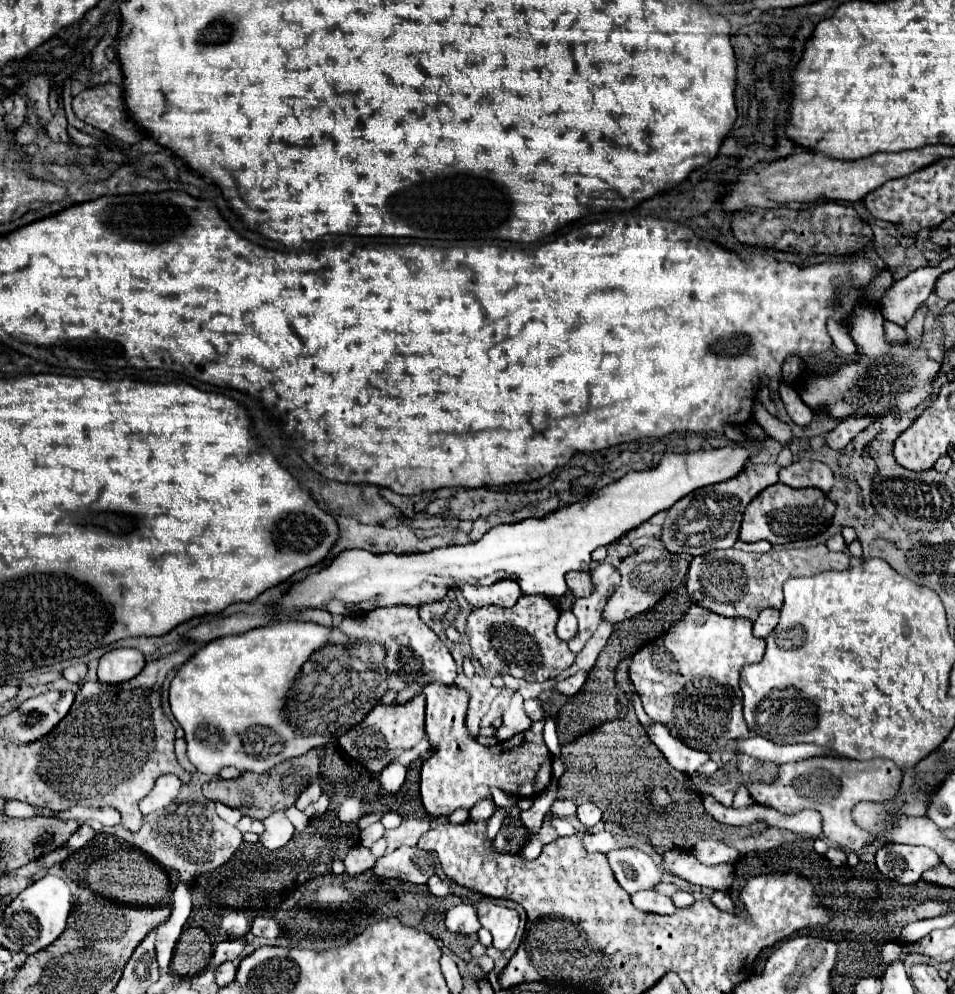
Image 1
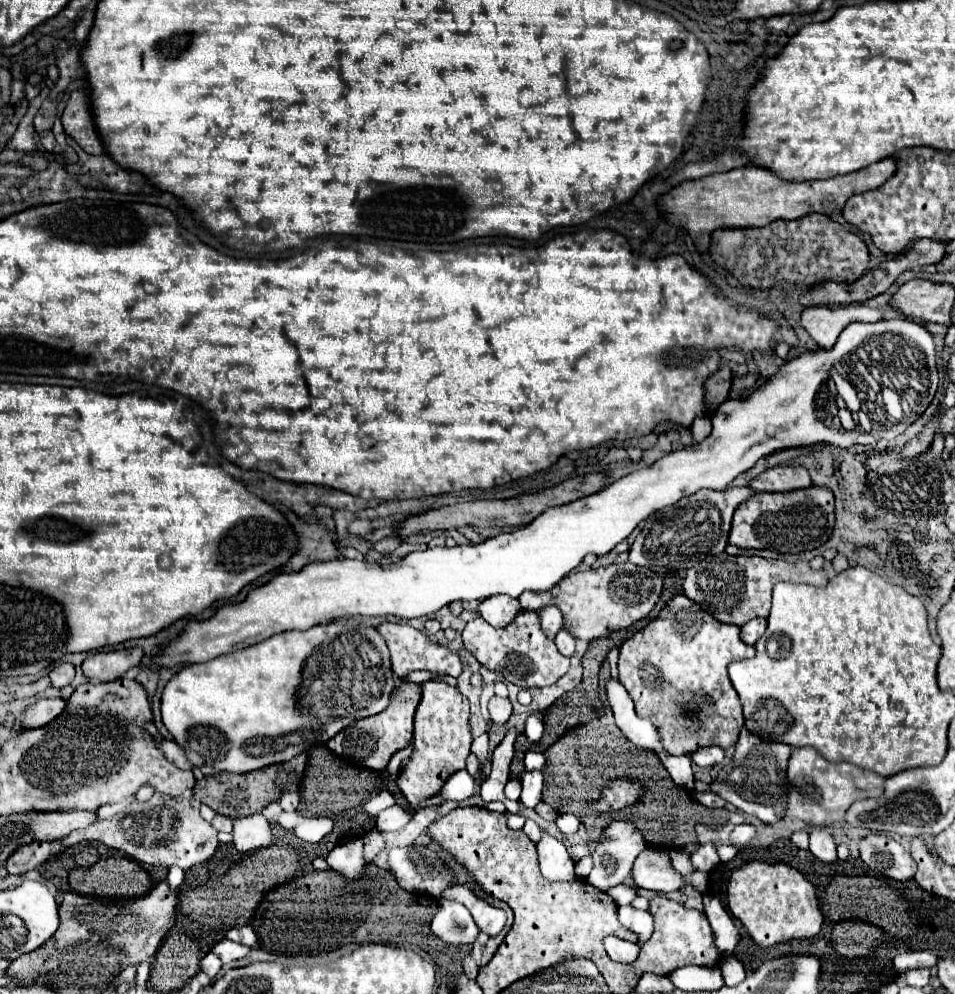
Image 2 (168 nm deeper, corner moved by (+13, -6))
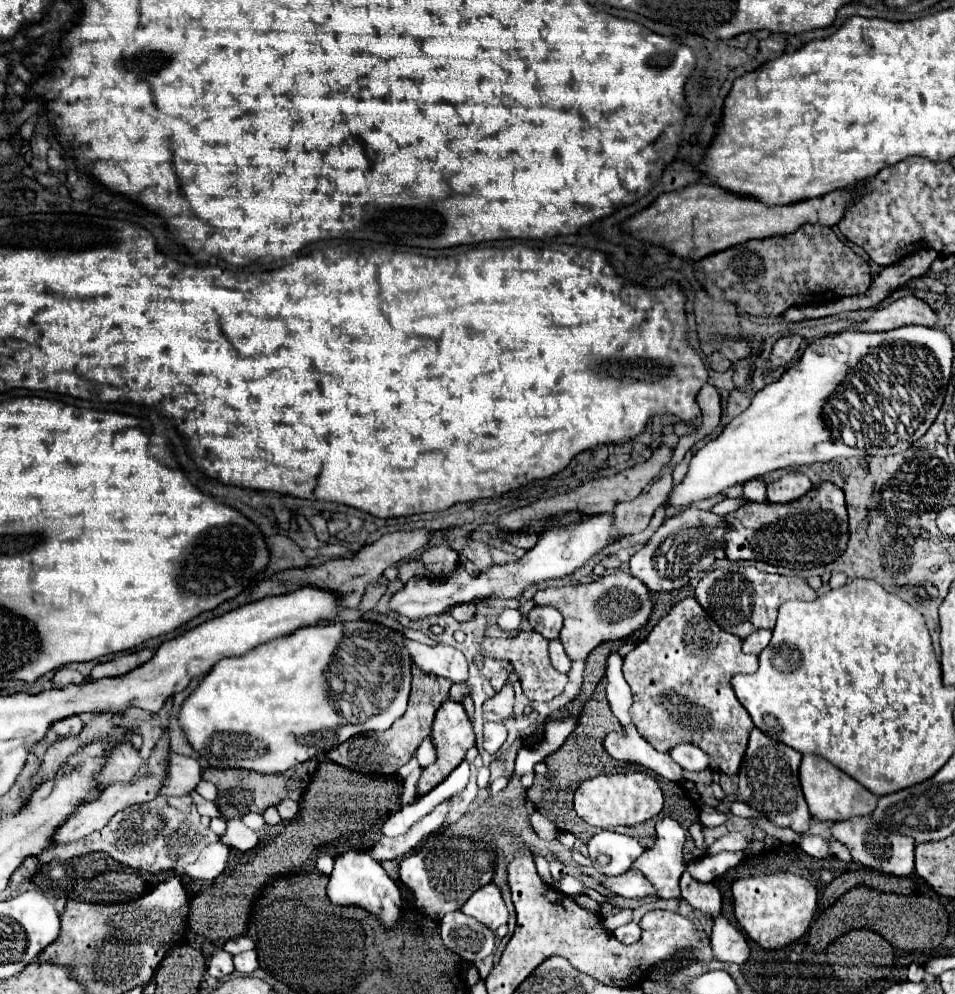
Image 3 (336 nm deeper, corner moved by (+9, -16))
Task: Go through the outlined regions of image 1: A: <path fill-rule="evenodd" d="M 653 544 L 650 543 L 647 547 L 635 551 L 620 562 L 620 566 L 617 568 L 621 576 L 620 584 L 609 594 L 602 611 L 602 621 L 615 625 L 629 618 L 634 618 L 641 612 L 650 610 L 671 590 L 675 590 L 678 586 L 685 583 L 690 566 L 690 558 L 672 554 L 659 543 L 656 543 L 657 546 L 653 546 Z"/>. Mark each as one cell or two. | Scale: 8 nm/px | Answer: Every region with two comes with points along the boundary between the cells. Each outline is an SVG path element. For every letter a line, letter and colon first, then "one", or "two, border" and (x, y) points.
A: one

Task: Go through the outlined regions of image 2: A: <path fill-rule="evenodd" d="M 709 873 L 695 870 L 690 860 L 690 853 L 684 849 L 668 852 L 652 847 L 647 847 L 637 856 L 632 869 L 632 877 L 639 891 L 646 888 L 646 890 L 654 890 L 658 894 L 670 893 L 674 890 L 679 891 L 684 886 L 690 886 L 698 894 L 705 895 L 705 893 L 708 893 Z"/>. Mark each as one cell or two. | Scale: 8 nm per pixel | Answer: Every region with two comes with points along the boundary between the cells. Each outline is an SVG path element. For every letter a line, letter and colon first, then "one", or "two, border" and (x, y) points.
A: two, border (669, 852), (672, 867), (678, 872), (686, 874), (695, 870)

